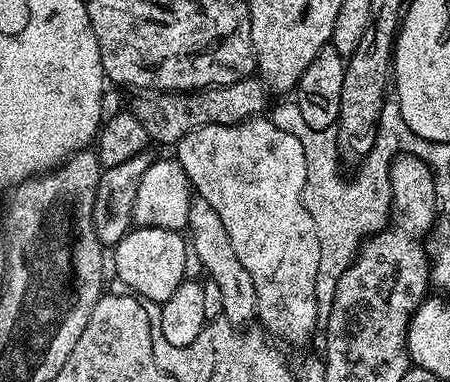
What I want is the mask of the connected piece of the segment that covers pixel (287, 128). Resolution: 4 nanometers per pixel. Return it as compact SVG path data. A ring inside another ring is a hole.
M294 101L282 103L274 112L272 111L269 112L268 118L270 122L276 125L276 129L284 129L284 133L292 133L292 137L296 137L296 141L300 141L300 145L304 145L306 184L304 185L302 200L312 217L312 221L316 221L316 233L320 237L320 269L316 273L316 299L319 312L326 313L329 312L332 301L336 297L336 285L340 281L340 277L350 268L350 264L354 262L354 258L361 251L362 244L372 234L372 228L370 228L370 203L380 202L382 195L384 199L384 189L390 186L390 164L394 162L394 156L401 151L419 157L425 156L428 144L426 140L410 132L397 106L387 106L382 113L381 121L378 122L378 136L374 142L374 148L371 149L370 154L365 159L361 160L359 167L362 168L351 179L345 179L342 176L341 165L343 166L343 164L340 162L338 154L337 130L317 131L312 129L312 125L308 125L308 121L304 121L304 116L300 114L298 104Z

